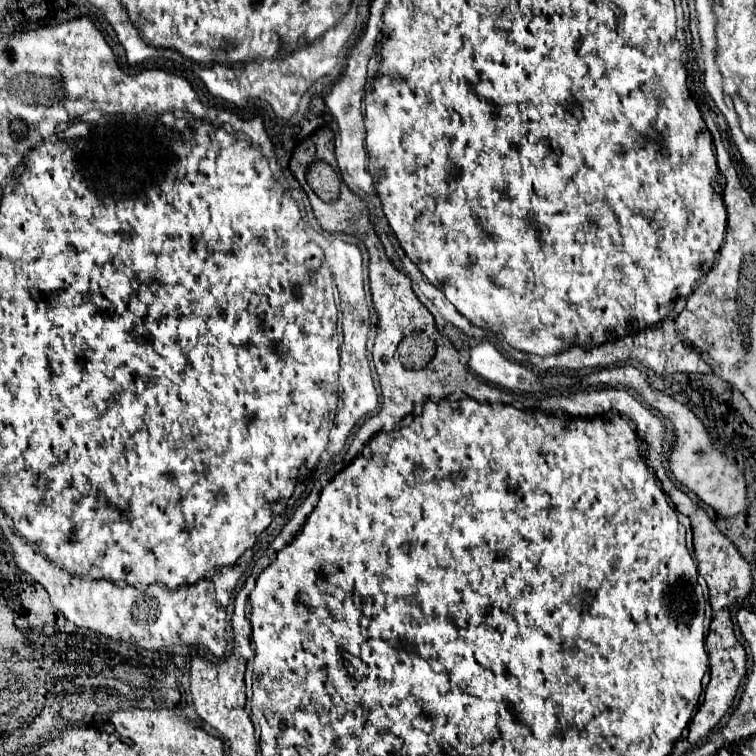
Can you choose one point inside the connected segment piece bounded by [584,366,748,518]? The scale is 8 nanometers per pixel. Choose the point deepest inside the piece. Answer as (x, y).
(694, 461)

